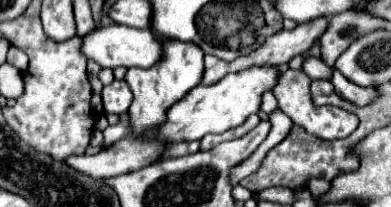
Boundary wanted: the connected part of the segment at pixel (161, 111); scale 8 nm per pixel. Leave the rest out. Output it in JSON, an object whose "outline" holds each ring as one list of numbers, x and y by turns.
{"outline":[[164,40,164,60,160,64,154,64,152,68,130,68,124,80,130,84,130,90,134,94,130,112,132,122,132,134,140,136,140,132,154,128,166,120,166,110,184,98,188,90,200,84,204,74,204,52,190,42,182,40]]}

